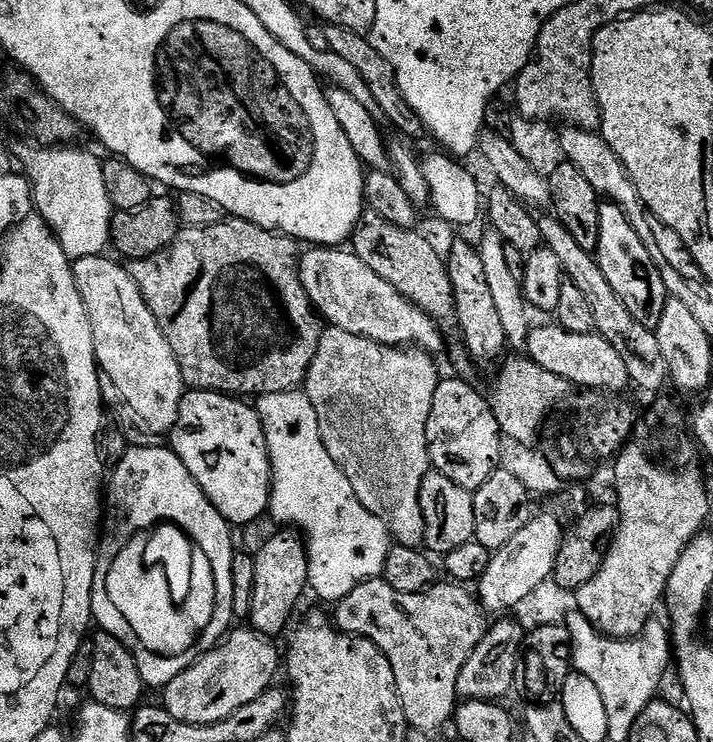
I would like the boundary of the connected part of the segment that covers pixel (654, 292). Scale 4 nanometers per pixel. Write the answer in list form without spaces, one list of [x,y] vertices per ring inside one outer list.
[[[601,203],[598,214],[598,246],[594,255],[598,266],[602,266],[602,274],[606,274],[606,282],[610,282],[614,294],[622,298],[622,306],[626,306],[626,310],[630,310],[630,314],[634,314],[642,326],[654,330],[670,297],[662,282],[662,274],[658,274],[658,266],[650,262],[646,246],[642,246],[634,226],[630,226],[630,218],[626,218],[617,204]]]

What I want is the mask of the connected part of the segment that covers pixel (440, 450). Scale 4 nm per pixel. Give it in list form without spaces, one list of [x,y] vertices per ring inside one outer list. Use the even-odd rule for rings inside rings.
[[[464,378],[441,379],[438,390],[434,390],[434,402],[430,406],[430,422],[426,426],[428,459],[431,467],[442,473],[454,486],[475,493],[494,474],[500,460],[502,433],[498,418],[488,404],[487,395],[468,385]]]

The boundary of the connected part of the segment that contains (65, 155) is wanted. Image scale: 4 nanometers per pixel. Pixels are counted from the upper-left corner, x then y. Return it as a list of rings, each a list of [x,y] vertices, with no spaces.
[[[28,146],[18,152],[18,160],[24,163],[23,175],[32,186],[32,203],[38,216],[52,228],[56,241],[62,246],[68,259],[75,262],[82,258],[99,256],[109,247],[112,239],[114,209],[110,194],[106,194],[106,178],[101,157],[83,152],[77,146]]]

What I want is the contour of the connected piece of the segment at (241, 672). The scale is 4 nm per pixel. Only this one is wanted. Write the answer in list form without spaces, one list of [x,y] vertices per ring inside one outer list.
[[[240,626],[229,631],[224,639],[215,648],[205,652],[199,660],[194,661],[178,678],[174,678],[162,689],[162,707],[178,722],[190,722],[191,724],[209,724],[210,722],[222,722],[234,714],[234,710],[242,710],[246,702],[254,702],[263,692],[273,687],[276,671],[281,671],[282,656],[276,653],[276,648],[271,639],[261,636],[260,633],[252,631],[251,627]]]

